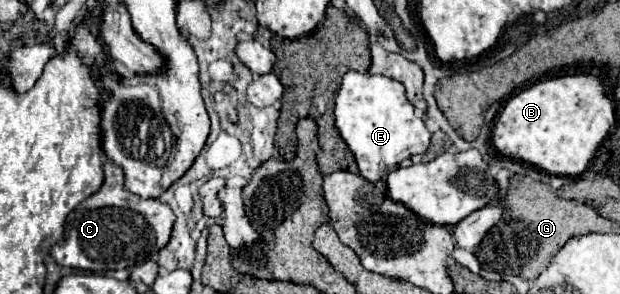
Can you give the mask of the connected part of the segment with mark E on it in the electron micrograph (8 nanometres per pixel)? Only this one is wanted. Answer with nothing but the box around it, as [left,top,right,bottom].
[335,71,431,181]

